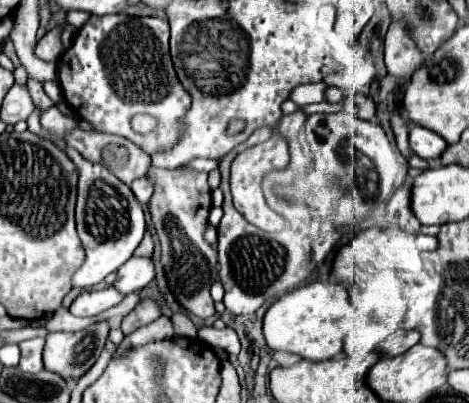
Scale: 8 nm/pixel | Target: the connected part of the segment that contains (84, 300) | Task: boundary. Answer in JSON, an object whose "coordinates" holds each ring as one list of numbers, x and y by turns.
{"coordinates":[[113,287,109,289,99,289,99,291,91,291,91,293,81,293,73,305,69,307,69,311,75,317,95,317,111,307,115,307,117,303,121,303,123,295,119,291,115,291]]}

